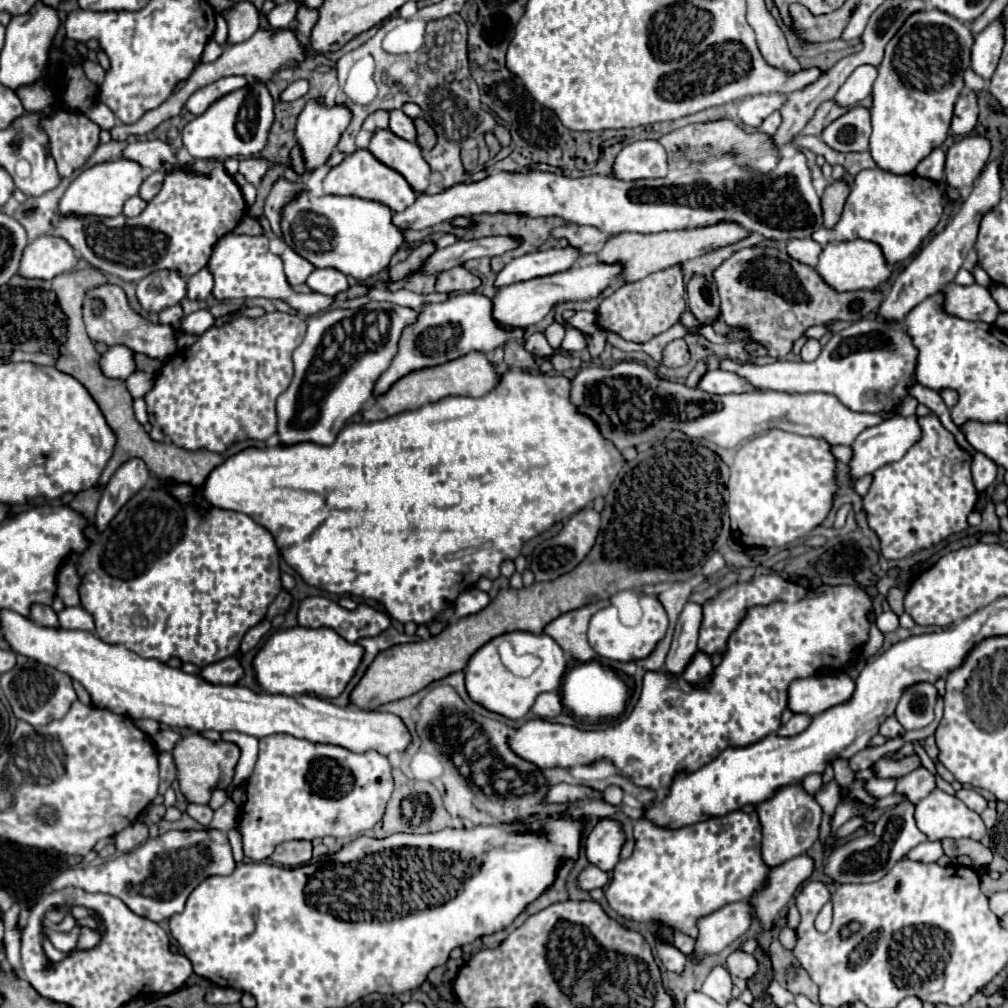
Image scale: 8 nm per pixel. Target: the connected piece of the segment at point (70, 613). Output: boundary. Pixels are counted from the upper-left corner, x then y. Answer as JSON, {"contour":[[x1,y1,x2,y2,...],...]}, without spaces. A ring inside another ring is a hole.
{"contour":[[82,606,64,608,58,614,58,620,60,620,60,628,64,628,64,630,88,630,88,632,94,632,94,628,96,628,94,618]]}

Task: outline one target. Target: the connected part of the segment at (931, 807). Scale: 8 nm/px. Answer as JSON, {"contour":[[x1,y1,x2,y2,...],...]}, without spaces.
{"contour":[[934,788,926,798,916,804,914,820,918,830,926,834,928,840,944,838,972,838,982,840,986,836,986,826,974,810,970,810,956,796]]}

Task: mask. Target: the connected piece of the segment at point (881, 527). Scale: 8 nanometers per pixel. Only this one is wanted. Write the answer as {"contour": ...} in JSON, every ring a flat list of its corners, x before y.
{"contour":[[936,414,918,420,922,422,922,438,902,460,890,462,874,472,874,482,862,500,868,524,878,534,882,556,888,560,906,558,966,530,966,516,978,500,970,476,972,456,958,446]]}

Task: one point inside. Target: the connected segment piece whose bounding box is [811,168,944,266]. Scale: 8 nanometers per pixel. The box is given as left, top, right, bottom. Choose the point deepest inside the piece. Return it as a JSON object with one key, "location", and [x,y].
{"location":[898,213]}

